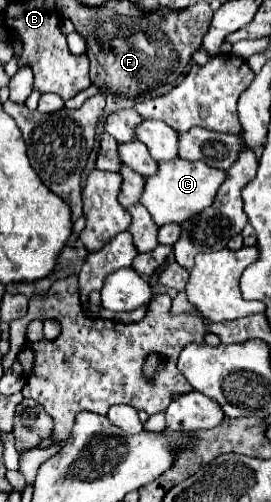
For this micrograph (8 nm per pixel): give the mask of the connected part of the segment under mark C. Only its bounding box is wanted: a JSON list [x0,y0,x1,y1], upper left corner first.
[141,158,225,226]

